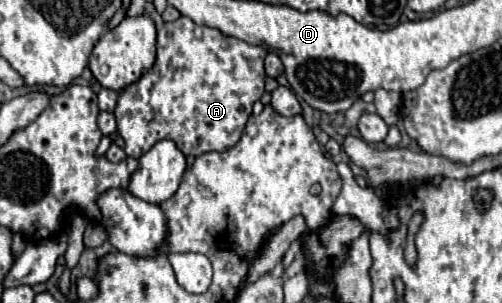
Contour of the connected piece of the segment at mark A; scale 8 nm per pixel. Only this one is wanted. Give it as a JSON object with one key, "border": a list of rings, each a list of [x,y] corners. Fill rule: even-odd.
{"border":[[[181,16],[175,22],[165,22],[157,32],[157,60],[153,68],[137,82],[123,88],[115,108],[117,130],[125,140],[125,154],[139,160],[163,138],[175,140],[185,156],[201,156],[205,152],[225,152],[233,148],[241,140],[253,104],[265,92],[267,74],[263,62],[267,54],[269,52],[263,46],[247,44],[209,26],[197,26],[187,16]]]}

